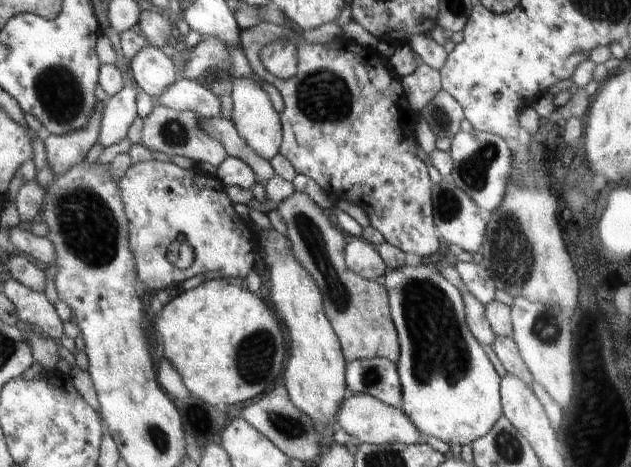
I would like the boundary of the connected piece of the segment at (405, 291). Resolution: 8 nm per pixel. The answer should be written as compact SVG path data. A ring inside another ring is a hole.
M422 263L390 270L385 274L383 286L388 288L392 318L400 337L400 377L404 385L401 410L426 438L431 436L447 444L471 445L493 429L504 412L501 412L503 399L499 398L499 376L468 326L463 295L436 268Z

